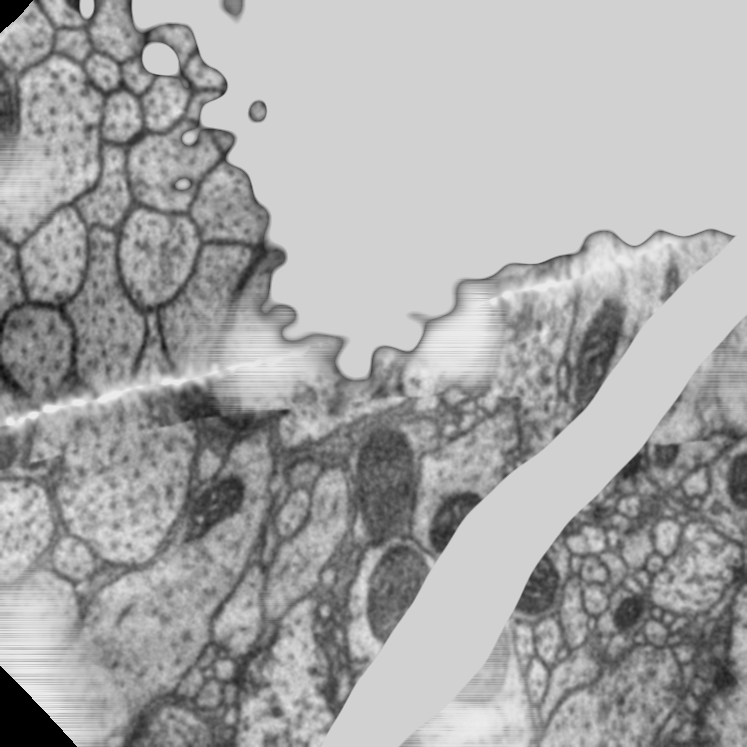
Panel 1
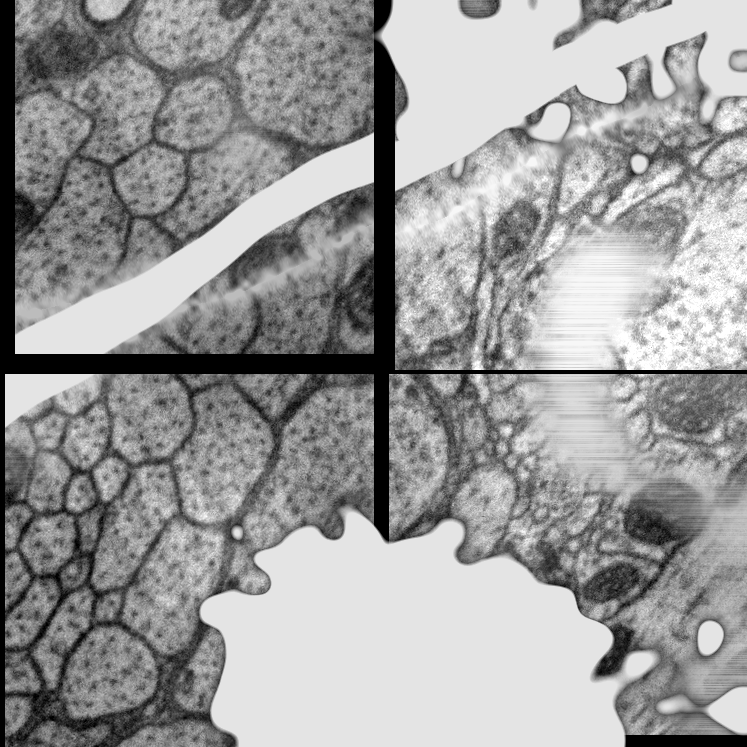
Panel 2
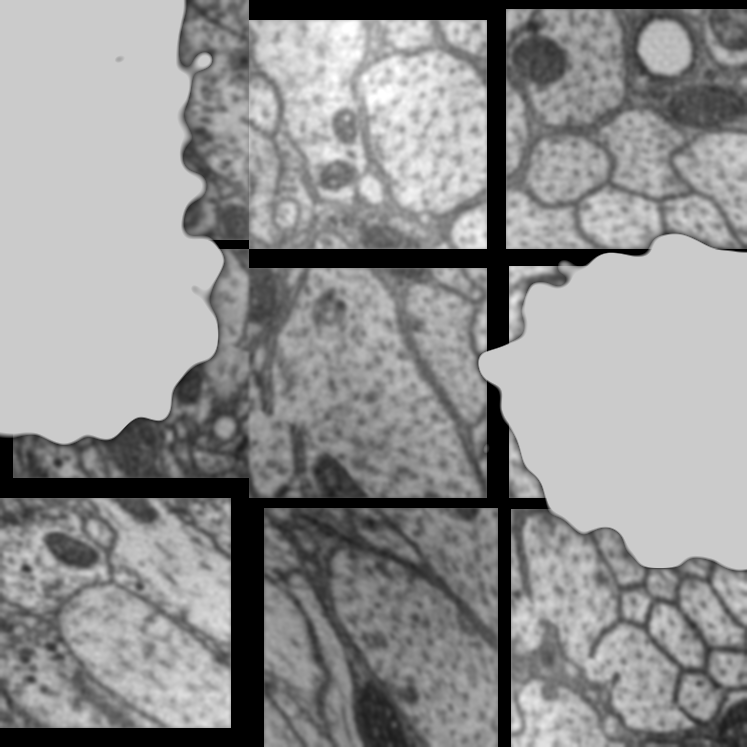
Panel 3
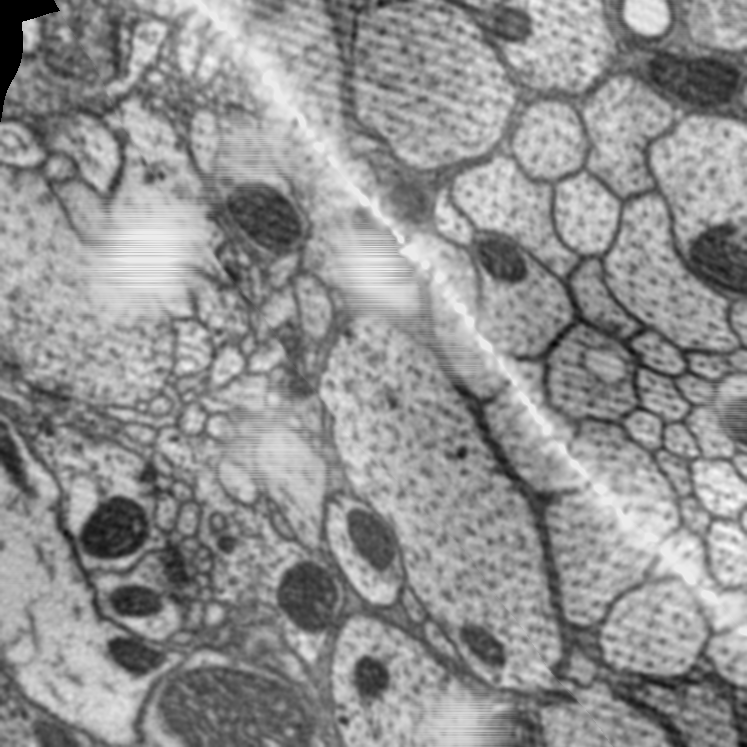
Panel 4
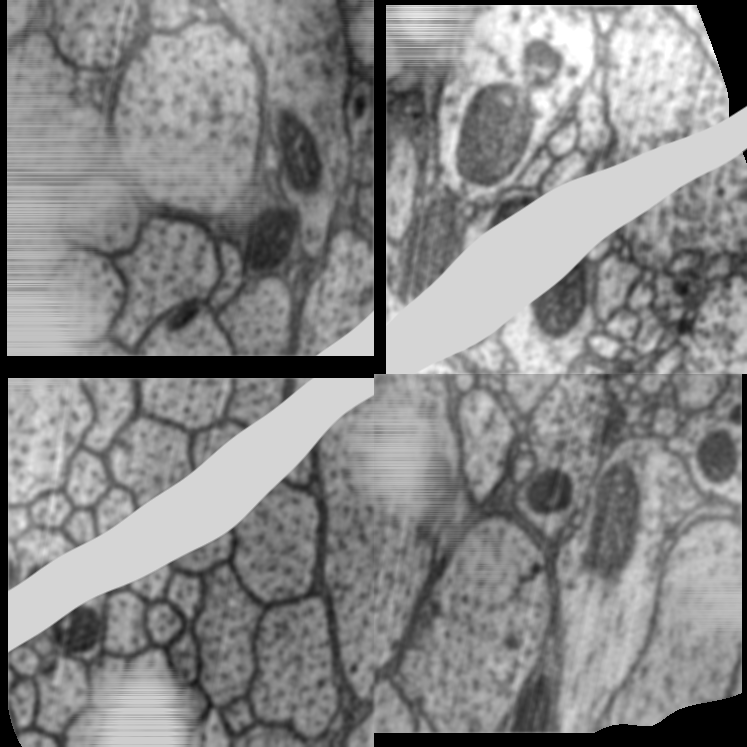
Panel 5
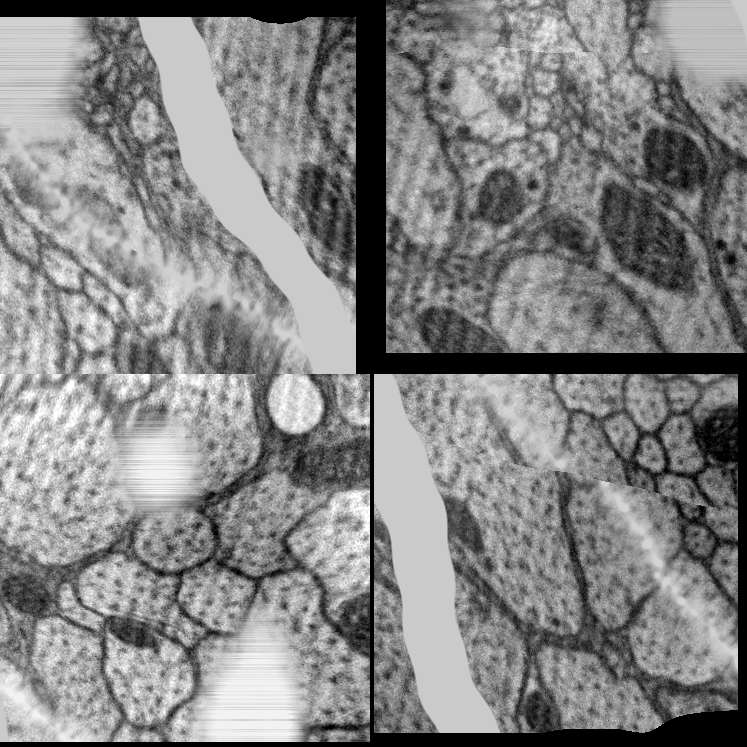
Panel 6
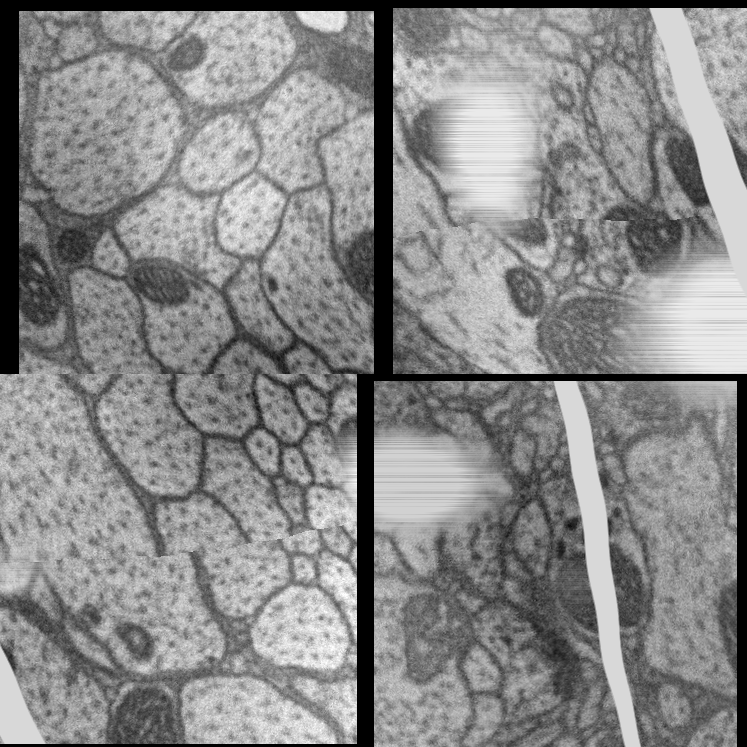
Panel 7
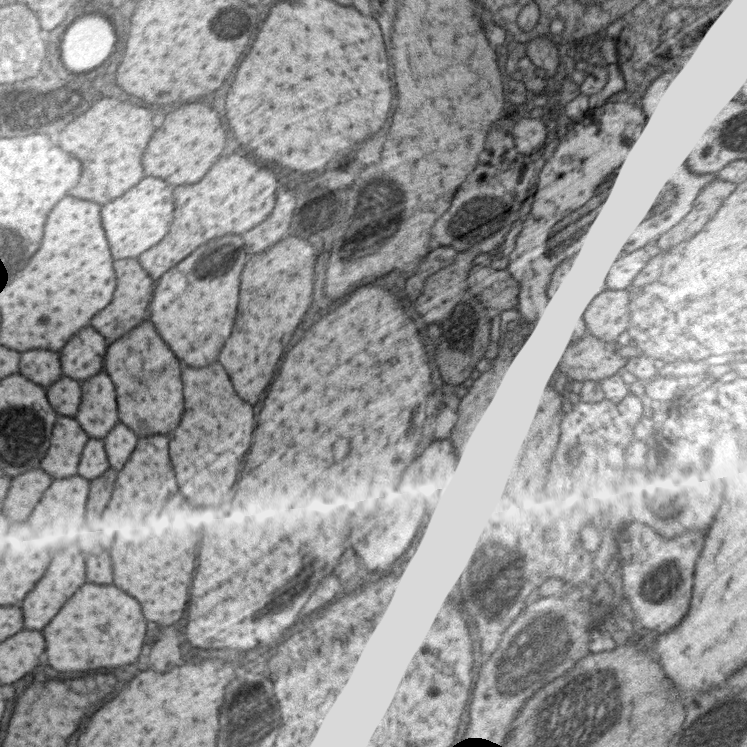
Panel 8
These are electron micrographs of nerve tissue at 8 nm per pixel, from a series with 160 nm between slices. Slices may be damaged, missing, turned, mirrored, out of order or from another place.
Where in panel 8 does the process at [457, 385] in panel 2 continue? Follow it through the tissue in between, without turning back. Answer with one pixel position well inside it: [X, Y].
[444, 289]

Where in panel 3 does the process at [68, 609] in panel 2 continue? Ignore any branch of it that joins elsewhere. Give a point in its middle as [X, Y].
[666, 626]

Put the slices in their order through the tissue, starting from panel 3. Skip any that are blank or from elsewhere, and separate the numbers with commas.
3, 1, 5, 6, 8, 4, 7, 2

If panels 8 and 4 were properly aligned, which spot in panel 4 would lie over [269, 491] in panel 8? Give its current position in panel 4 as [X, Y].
[473, 483]

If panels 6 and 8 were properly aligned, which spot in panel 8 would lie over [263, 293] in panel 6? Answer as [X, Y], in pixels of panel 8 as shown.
[413, 270]

